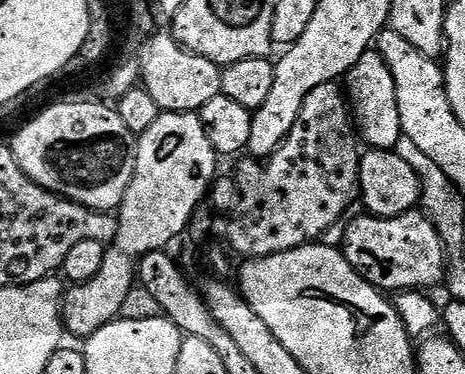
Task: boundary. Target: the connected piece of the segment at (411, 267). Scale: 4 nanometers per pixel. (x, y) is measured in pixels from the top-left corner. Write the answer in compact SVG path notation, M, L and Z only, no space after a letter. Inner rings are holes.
M422 211L406 212L393 218L362 214L343 236L343 257L374 288L387 294L432 290L444 283L447 275L447 253L433 222Z

